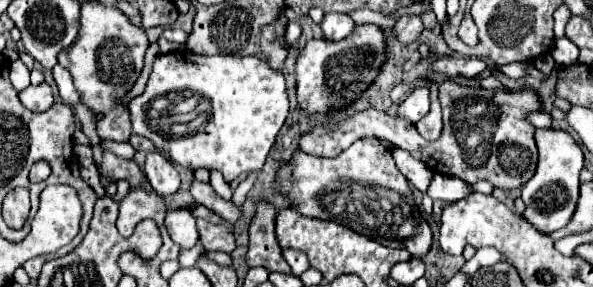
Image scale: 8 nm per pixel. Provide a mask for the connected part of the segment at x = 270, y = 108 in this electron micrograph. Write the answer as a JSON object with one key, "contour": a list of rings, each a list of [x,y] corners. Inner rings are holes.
{"contour":[[[178,49],[176,53],[158,55],[154,61],[154,69],[150,73],[150,79],[146,83],[146,89],[142,95],[134,97],[130,101],[130,115],[132,115],[132,131],[136,135],[148,137],[158,151],[168,151],[174,163],[178,165],[210,165],[212,169],[218,169],[224,175],[226,183],[232,183],[242,173],[254,173],[260,171],[264,165],[264,159],[284,125],[288,117],[288,95],[284,89],[284,75],[276,73],[264,63],[264,59],[256,57],[236,57],[236,55],[196,55],[188,49]],[[186,99],[204,101],[204,119],[192,119],[194,115],[188,115],[190,121],[176,119],[176,125],[186,127],[184,133],[170,137],[170,119],[174,119],[172,111],[176,105],[184,103]]]}

